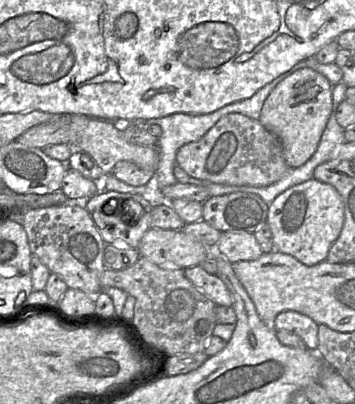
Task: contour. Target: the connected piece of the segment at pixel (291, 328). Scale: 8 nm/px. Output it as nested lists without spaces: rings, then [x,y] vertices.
[[[285,311],[274,319],[276,330],[286,330],[299,336],[307,349],[316,351],[318,346],[318,324],[306,315]]]

